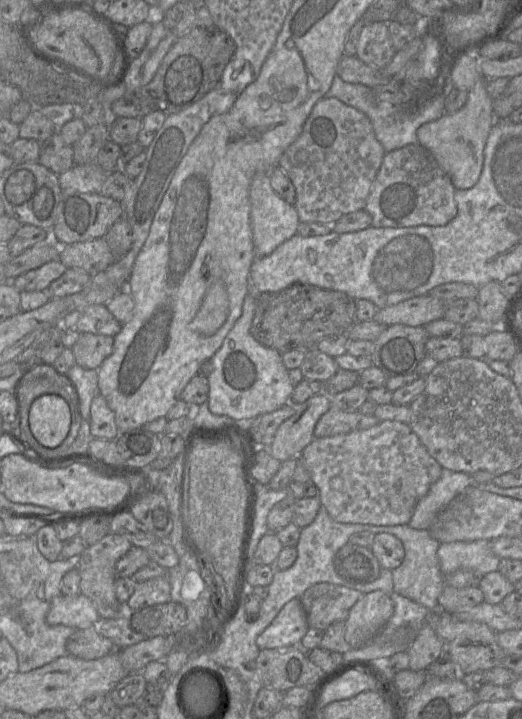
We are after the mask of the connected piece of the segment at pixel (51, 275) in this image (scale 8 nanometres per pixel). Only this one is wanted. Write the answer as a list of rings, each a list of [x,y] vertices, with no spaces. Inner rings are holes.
[[[56,259],[26,272],[10,282],[19,292],[47,291],[49,285],[62,276],[66,270],[67,268]]]

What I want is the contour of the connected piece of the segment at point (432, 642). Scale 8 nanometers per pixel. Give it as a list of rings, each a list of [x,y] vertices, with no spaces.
[[[427,619],[407,652],[409,669],[413,671],[426,671],[432,662],[443,655],[442,642]]]

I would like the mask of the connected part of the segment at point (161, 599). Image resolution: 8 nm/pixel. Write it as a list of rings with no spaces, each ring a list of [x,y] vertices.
[[[157,577],[136,583],[136,588],[125,604],[126,611],[140,610],[148,606],[171,601],[168,577]]]

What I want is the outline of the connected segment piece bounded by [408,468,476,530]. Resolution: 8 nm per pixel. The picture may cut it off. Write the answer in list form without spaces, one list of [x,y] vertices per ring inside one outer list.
[[[443,468],[439,479],[417,503],[408,526],[428,530],[437,515],[462,491],[476,485],[471,475]]]

